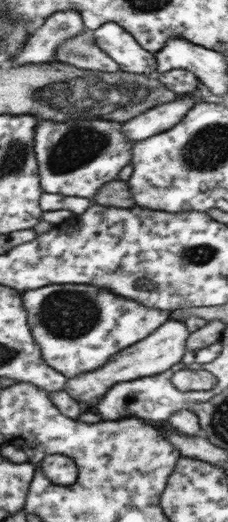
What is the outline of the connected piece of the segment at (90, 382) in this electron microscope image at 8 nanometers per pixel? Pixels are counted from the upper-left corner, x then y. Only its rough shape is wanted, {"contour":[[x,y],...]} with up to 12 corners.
{"contour":[[169,319],[105,366],[67,378],[94,409],[115,384],[158,375],[181,362],[189,329]]}

